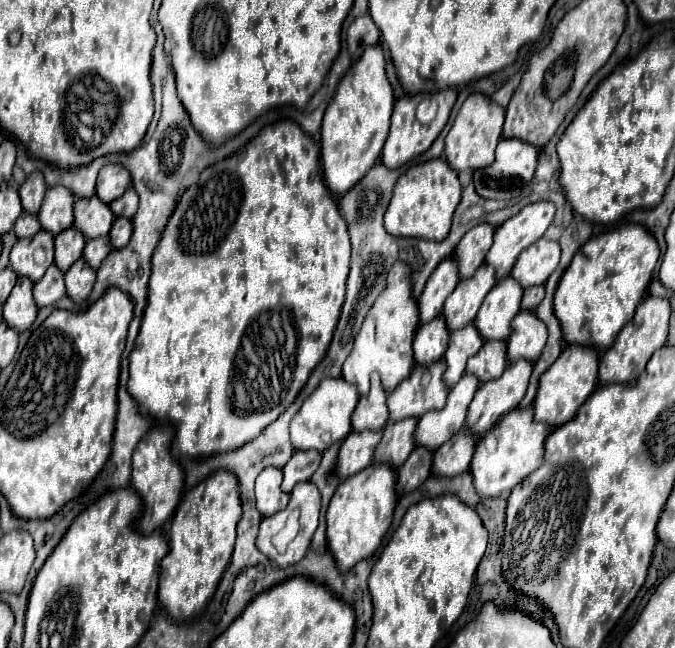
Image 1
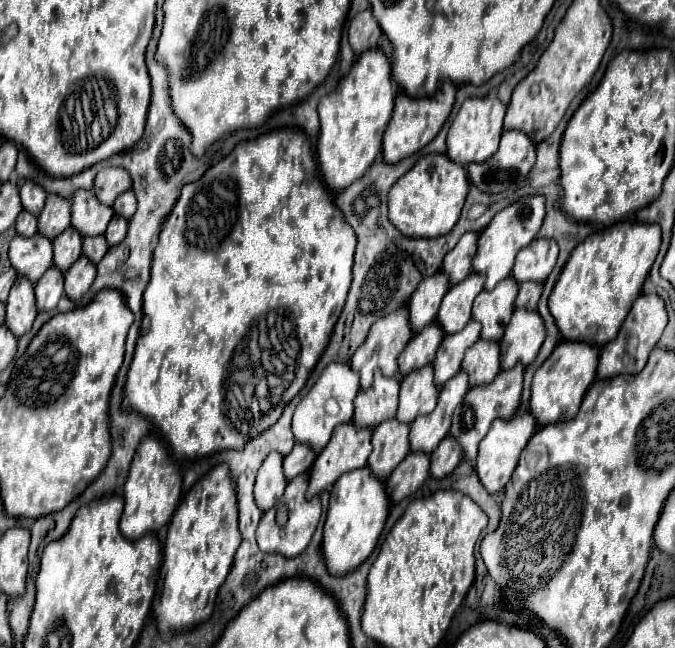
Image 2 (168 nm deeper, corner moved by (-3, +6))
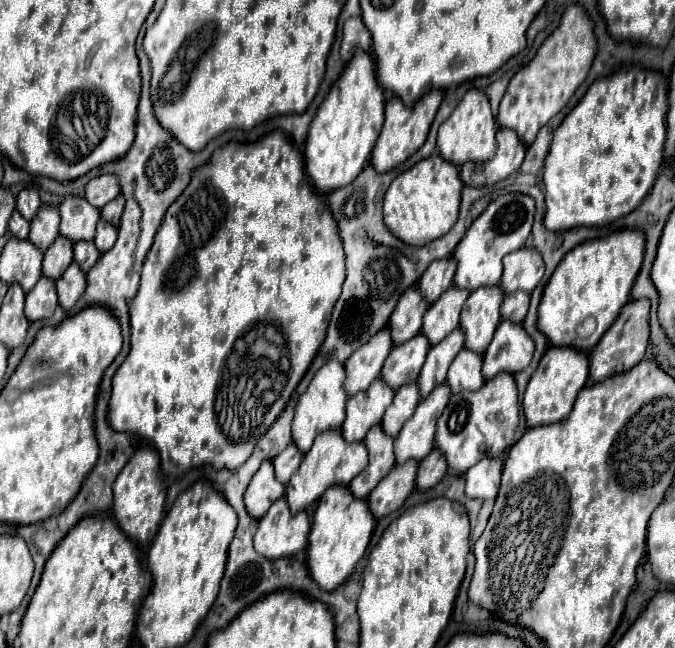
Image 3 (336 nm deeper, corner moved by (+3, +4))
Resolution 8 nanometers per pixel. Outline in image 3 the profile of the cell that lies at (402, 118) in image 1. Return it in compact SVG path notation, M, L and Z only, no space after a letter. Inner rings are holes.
M432 90L428 92L428 96L422 96L414 106L408 108L408 120L406 120L406 104L400 98L392 98L386 102L386 120L382 126L382 132L374 144L372 150L372 158L370 164L378 170L378 172L388 172L392 168L396 168L398 164L402 164L406 158L410 158L426 140L428 136L428 128L440 108L442 102L442 92L440 90Z

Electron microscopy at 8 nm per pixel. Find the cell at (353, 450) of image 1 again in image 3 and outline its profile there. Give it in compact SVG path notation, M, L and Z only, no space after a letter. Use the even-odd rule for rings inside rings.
M328 430L316 436L312 448L304 454L304 460L296 474L290 478L286 488L286 502L290 512L296 514L308 506L312 506L326 488L330 486L348 486L354 476L358 476L368 464L364 442L346 442L340 430Z

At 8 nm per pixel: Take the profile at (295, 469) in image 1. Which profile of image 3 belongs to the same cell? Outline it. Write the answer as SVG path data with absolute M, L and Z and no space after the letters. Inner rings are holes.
M294 442L288 444L288 448L286 448L284 452L280 452L280 454L272 460L272 464L274 464L274 474L276 474L278 482L288 484L288 480L292 478L292 474L296 472L296 468L300 466L302 458L304 458L304 454L296 448L296 444L294 444Z

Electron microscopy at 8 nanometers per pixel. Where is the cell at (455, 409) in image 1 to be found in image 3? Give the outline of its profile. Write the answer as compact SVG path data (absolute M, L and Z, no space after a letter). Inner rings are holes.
M442 384L440 388L434 388L432 394L416 406L416 412L394 440L396 464L404 464L408 460L420 462L432 452L436 420L444 410L444 404L448 402L448 396L450 388Z

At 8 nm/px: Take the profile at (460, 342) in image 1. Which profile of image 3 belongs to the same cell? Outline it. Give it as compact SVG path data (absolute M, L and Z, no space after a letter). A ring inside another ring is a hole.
M456 328L440 344L430 348L422 372L418 376L420 398L426 398L436 386L446 382L446 370L462 348L464 348L464 332L460 328Z

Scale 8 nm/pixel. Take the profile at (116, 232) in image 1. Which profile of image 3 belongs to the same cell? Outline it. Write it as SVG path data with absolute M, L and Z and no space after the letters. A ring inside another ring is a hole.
M100 220L98 230L96 230L94 244L96 244L96 246L98 246L98 250L104 254L104 252L108 252L108 250L114 246L116 236L118 236L118 230L116 230L112 224L108 224L106 220Z

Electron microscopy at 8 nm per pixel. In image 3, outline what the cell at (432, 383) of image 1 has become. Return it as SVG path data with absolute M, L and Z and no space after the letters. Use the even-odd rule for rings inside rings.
M404 384L400 390L396 390L394 402L382 418L382 430L388 436L396 438L400 434L404 422L412 416L418 402L420 402L420 396L418 396L418 386L416 384Z

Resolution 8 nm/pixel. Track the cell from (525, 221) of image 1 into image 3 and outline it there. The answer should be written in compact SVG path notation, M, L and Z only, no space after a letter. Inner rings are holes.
M508 192L498 198L494 198L486 210L470 224L466 234L462 236L460 244L456 244L452 252L452 260L456 260L456 274L454 274L454 286L476 290L480 286L496 286L502 278L502 258L508 252L520 250L532 228L534 220L534 200L526 194Z

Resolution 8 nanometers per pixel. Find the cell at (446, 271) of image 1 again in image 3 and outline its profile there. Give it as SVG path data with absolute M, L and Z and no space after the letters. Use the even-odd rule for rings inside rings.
M414 286L408 288L408 292L404 292L388 320L388 330L392 334L394 346L410 340L420 332L426 308L428 302L424 300L424 296L420 296L420 292Z

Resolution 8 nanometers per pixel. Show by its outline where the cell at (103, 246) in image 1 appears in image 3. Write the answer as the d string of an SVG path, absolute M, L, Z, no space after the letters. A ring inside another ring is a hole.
M76 242L74 244L74 262L78 262L82 272L88 272L96 264L98 258L100 258L100 252L98 252L96 244L92 244L92 242Z

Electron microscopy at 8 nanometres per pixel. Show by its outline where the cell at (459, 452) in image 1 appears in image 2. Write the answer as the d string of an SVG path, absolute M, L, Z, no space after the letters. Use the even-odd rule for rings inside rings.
M446 436L438 448L430 454L430 474L432 478L444 478L448 476L458 462L462 460L462 448L452 436Z

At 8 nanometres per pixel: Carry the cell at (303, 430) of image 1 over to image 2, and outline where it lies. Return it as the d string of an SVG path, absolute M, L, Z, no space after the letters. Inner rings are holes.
M330 362L316 380L316 384L312 386L312 390L296 406L292 420L292 432L296 436L296 442L310 444L314 446L314 450L320 452L330 442L334 428L352 420L354 414L352 400L356 398L358 390L360 390L358 374L344 362Z

